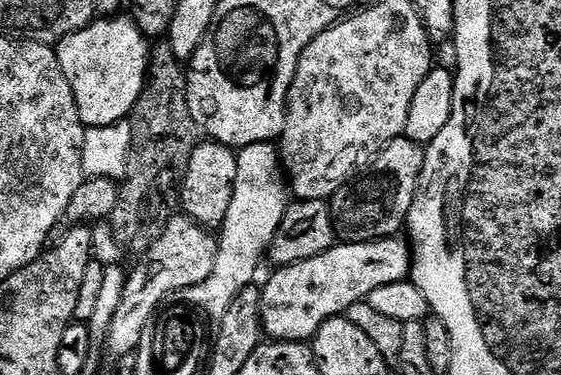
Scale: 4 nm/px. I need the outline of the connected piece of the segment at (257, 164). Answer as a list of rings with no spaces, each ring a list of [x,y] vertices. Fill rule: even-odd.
[[[264,141],[248,145],[237,153],[237,178],[227,219],[217,237],[215,271],[190,289],[184,289],[180,297],[184,304],[193,304],[204,312],[210,322],[220,323],[227,315],[227,307],[235,303],[235,295],[254,284],[253,276],[266,260],[270,245],[273,244],[283,215],[291,204],[291,193],[287,188],[287,178],[283,172],[281,155],[276,144]]]

